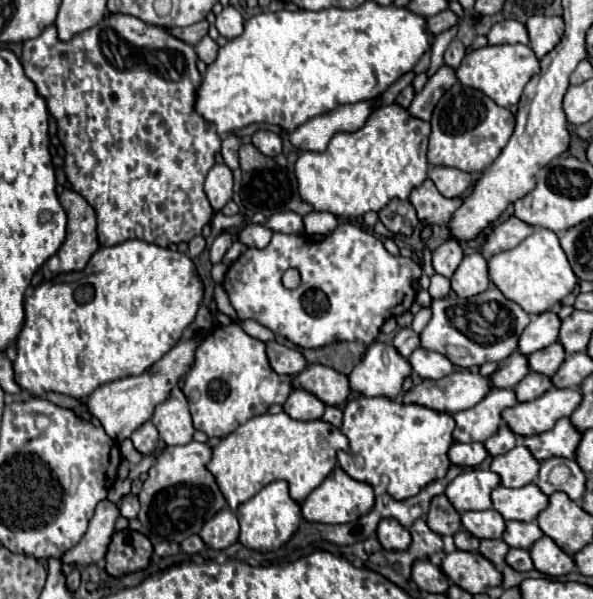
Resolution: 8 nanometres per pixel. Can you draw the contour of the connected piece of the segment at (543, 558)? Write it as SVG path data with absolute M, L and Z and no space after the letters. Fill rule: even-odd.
M541 537L535 547L529 549L531 557L535 553L535 569L541 571L543 575L551 575L551 577L563 577L567 575L569 571L575 569L575 563L573 559L563 553L553 539L549 537Z

